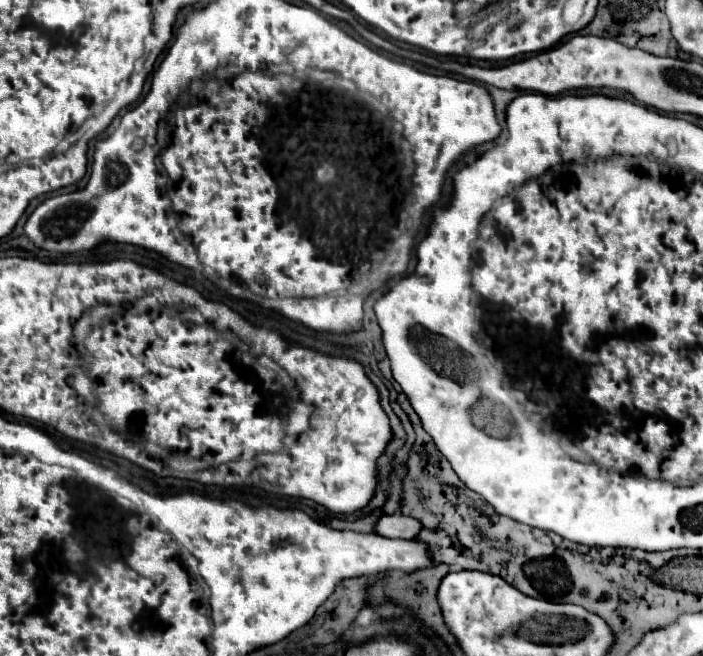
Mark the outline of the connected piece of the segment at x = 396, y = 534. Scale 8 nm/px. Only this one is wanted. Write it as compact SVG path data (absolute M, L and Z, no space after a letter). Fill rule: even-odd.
M383 514L377 524L375 524L375 534L383 536L383 538L401 538L401 540L413 540L417 538L421 530L421 522L417 522L411 516L405 514Z

